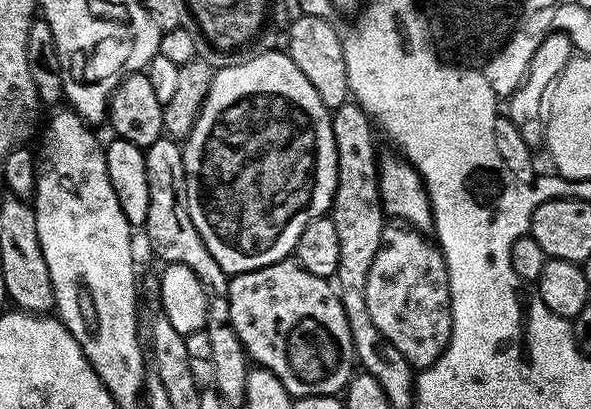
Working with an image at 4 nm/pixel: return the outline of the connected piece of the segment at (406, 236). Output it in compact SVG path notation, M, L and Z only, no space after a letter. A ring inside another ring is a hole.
M384 224L381 247L373 259L373 267L369 267L369 283L365 283L365 307L369 307L369 319L373 319L373 327L377 327L377 331L381 331L381 335L385 335L385 339L389 339L389 343L393 343L393 347L405 355L411 368L416 371L437 363L451 342L451 292L447 261L438 244L434 240L426 241L423 237L426 236L409 225Z

